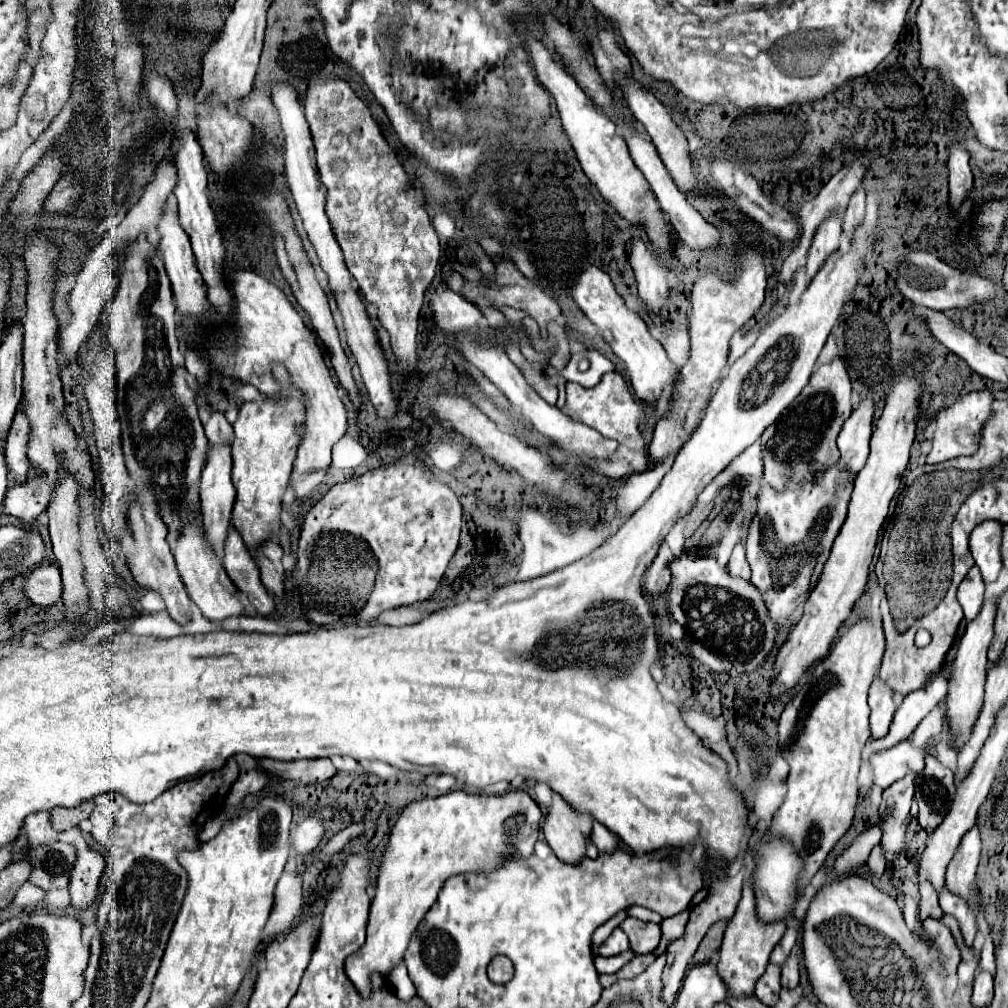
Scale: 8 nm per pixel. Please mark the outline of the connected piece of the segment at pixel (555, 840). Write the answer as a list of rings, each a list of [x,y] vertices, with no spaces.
[[[553,794],[553,804],[543,822],[543,834],[559,860],[577,864],[585,856],[591,816],[577,812],[563,796]]]

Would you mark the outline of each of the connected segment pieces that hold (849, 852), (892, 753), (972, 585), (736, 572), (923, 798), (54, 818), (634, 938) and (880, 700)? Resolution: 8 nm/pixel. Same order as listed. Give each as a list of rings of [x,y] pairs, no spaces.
[[[879,826],[865,828],[835,860],[835,872],[837,876],[847,874],[859,866],[865,866],[871,850],[881,842],[881,830]]]
[[[907,740],[889,748],[887,752],[877,752],[869,758],[873,766],[873,784],[879,788],[889,788],[893,782],[907,776],[911,770],[923,768],[923,750],[913,748]]]
[[[973,566],[957,590],[957,600],[967,620],[973,620],[979,614],[983,604],[983,592],[985,592],[985,584],[979,576],[979,570]]]
[[[737,544],[733,548],[733,554],[731,554],[729,564],[727,564],[727,570],[731,572],[731,576],[739,576],[743,580],[749,580],[751,578],[749,564],[747,564],[747,558],[745,558],[745,546],[743,544]]]
[[[925,754],[925,768],[917,778],[915,798],[919,802],[919,824],[927,832],[933,832],[955,798],[953,772],[943,766],[935,754]]]
[[[91,800],[79,804],[79,808],[57,808],[55,812],[51,812],[51,824],[57,832],[65,832],[73,826],[79,826],[79,822],[87,820],[91,816],[91,810],[93,810]]]
[[[627,918],[621,924],[621,930],[629,936],[631,950],[635,954],[653,952],[659,944],[659,938],[661,938],[659,924],[647,924],[647,922],[641,922],[641,920],[635,920],[635,918]]]
[[[877,678],[875,684],[871,686],[869,706],[871,706],[871,718],[869,718],[871,736],[873,736],[873,738],[883,738],[883,736],[887,736],[897,706],[895,706],[895,702],[893,702],[893,692],[891,692],[891,688],[883,688],[883,682],[881,682],[879,678]]]

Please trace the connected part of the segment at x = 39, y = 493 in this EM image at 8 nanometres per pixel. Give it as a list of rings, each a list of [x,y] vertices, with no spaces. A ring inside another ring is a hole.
[[[29,476],[27,484],[15,484],[9,488],[3,504],[3,514],[21,520],[27,526],[47,510],[49,506],[49,484],[41,476]]]

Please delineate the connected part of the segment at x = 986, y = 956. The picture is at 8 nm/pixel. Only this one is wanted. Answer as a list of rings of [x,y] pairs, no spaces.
[[[987,936],[983,946],[981,946],[981,954],[979,954],[979,972],[989,972],[989,974],[995,974],[995,958],[993,958],[993,942],[991,938]]]

